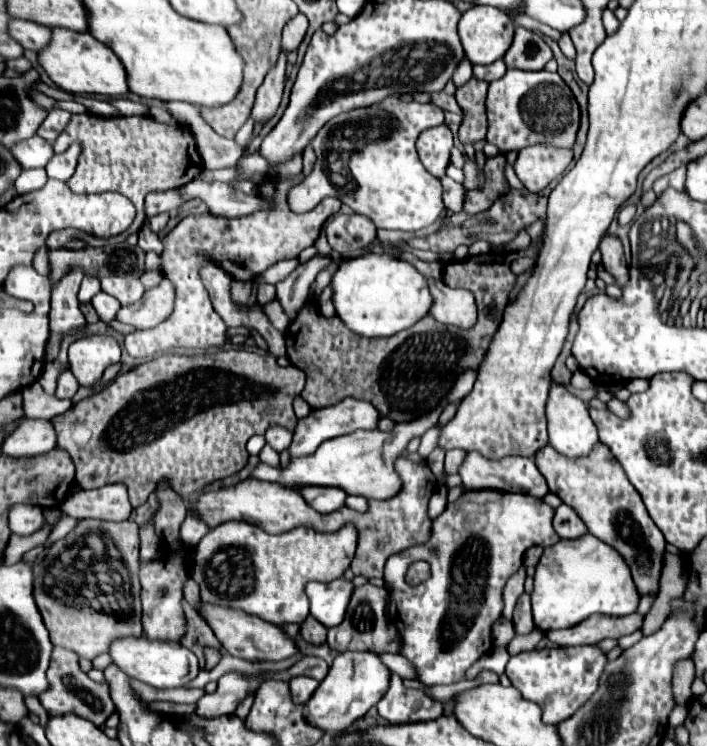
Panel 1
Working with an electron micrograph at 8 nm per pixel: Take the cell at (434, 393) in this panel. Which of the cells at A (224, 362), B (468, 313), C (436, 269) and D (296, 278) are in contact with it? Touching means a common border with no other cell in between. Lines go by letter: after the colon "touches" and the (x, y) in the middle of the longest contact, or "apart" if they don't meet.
A: touches (305, 376)
B: touches (452, 324)
C: touches (442, 271)
D: touches (300, 308)

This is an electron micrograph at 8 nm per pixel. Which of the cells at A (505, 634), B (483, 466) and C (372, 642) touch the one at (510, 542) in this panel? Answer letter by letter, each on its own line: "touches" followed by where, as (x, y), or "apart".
A: touches (491, 629)
B: touches (505, 490)
C: touches (387, 603)

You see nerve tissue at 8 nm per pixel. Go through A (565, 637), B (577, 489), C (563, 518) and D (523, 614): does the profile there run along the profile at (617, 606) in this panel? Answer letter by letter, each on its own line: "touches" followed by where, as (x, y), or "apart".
A: touches (589, 617)
B: touches (622, 559)
C: touches (573, 538)
D: touches (531, 611)

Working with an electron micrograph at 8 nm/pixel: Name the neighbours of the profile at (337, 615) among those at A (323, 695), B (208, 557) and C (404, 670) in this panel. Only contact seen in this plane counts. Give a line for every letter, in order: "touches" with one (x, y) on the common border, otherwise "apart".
A: apart
B: touches (316, 580)
C: apart

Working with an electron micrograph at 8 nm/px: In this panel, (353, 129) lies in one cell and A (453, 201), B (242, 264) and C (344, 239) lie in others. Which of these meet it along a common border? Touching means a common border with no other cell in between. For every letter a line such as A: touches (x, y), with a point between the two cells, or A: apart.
A: touches (442, 193)
B: touches (316, 205)
C: touches (366, 217)

